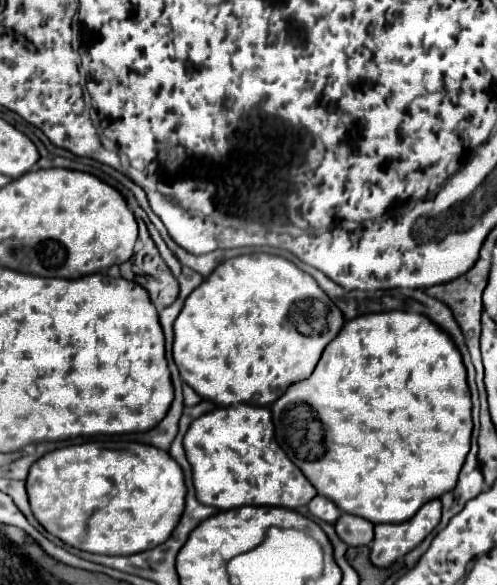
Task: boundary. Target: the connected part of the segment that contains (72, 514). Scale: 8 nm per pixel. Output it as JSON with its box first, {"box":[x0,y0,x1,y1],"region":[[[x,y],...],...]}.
{"box":[27,441,187,556],"region":[[[87,441],[53,450],[39,458],[29,470],[27,494],[39,524],[65,544],[93,554],[127,556],[159,546],[171,536],[183,514],[187,488],[181,466],[161,448],[132,442],[125,450],[108,450],[97,446],[97,441]]]}

